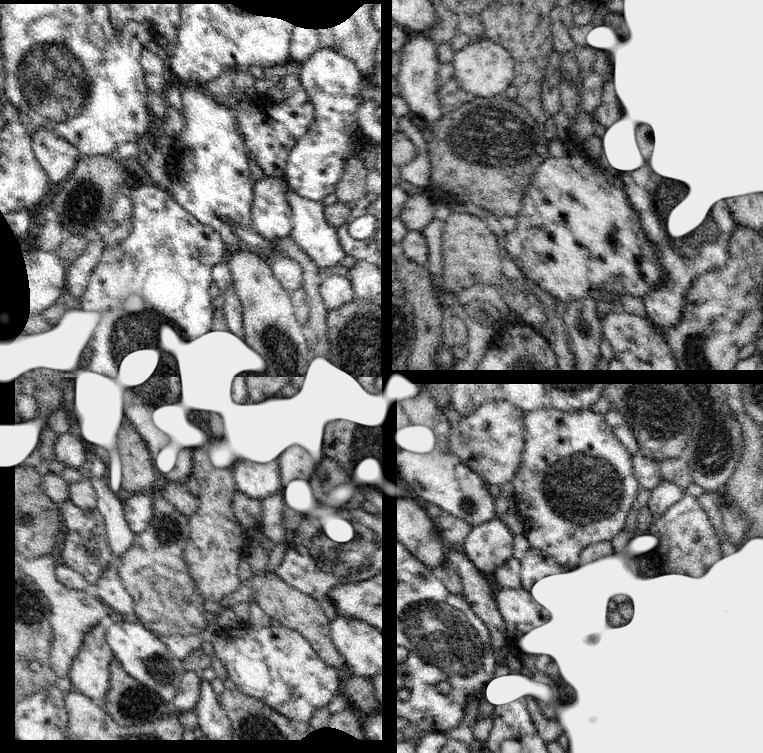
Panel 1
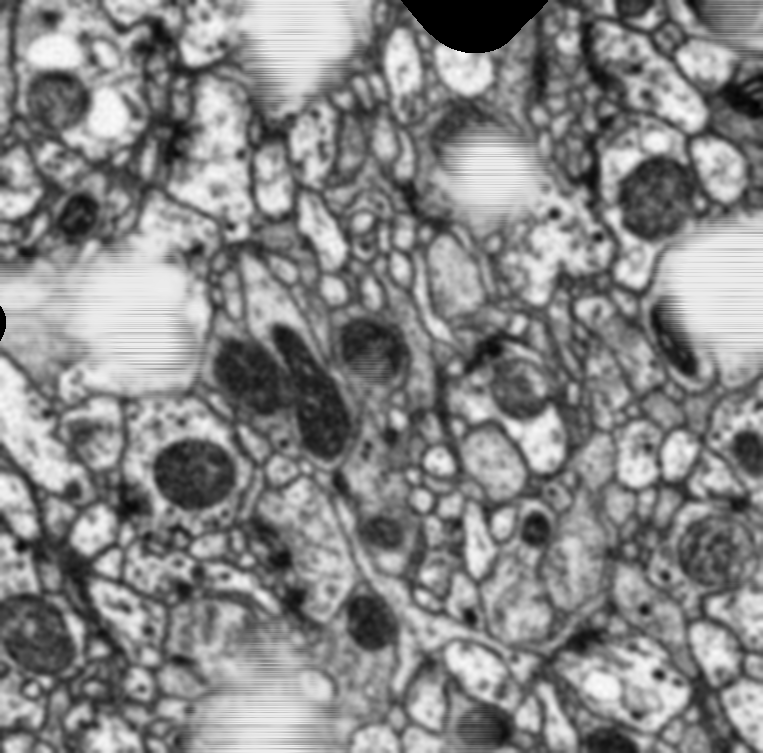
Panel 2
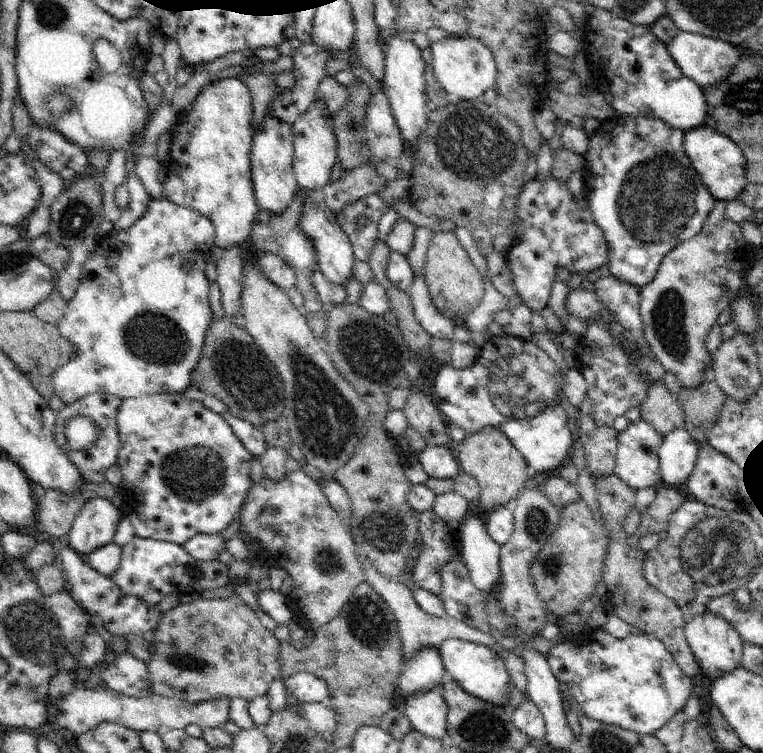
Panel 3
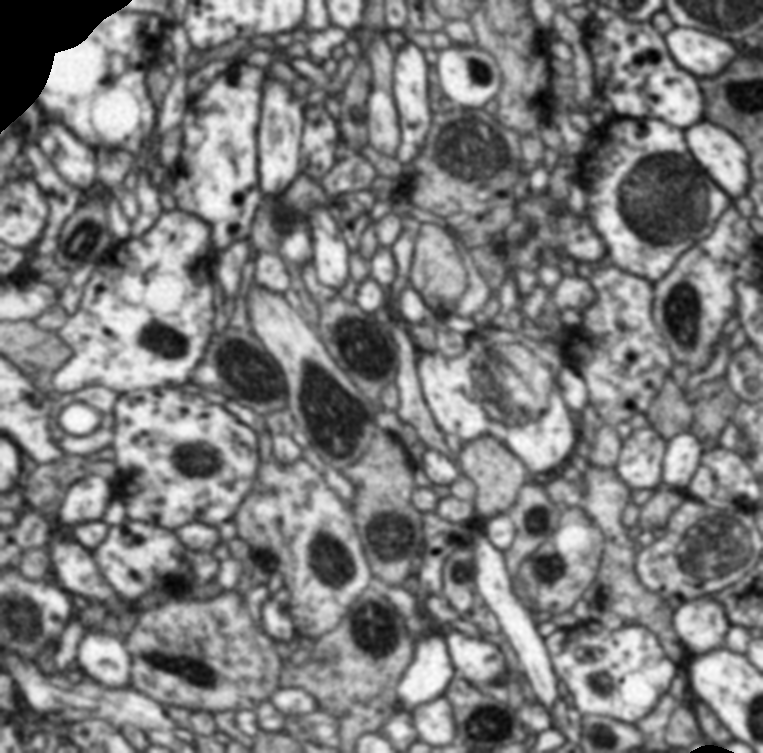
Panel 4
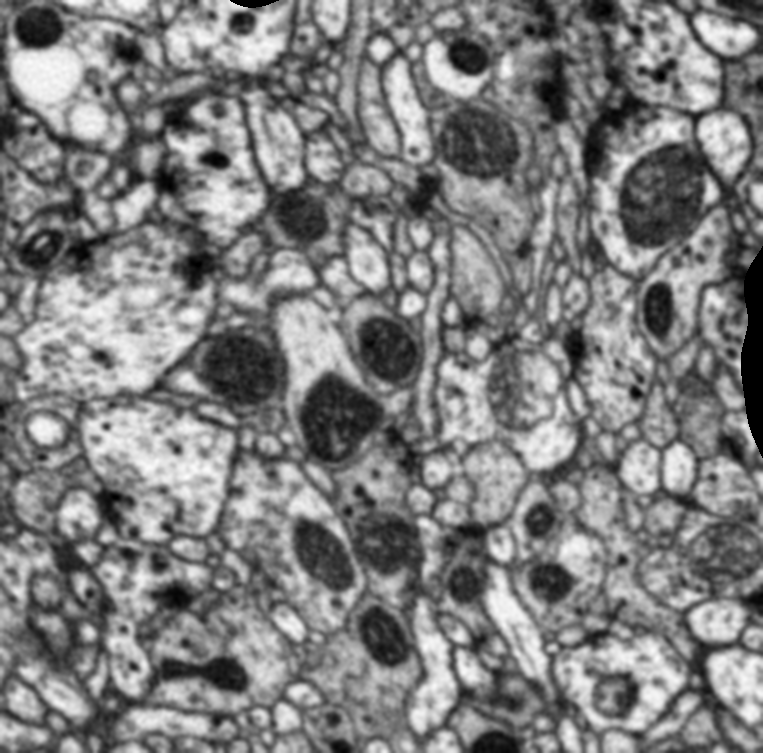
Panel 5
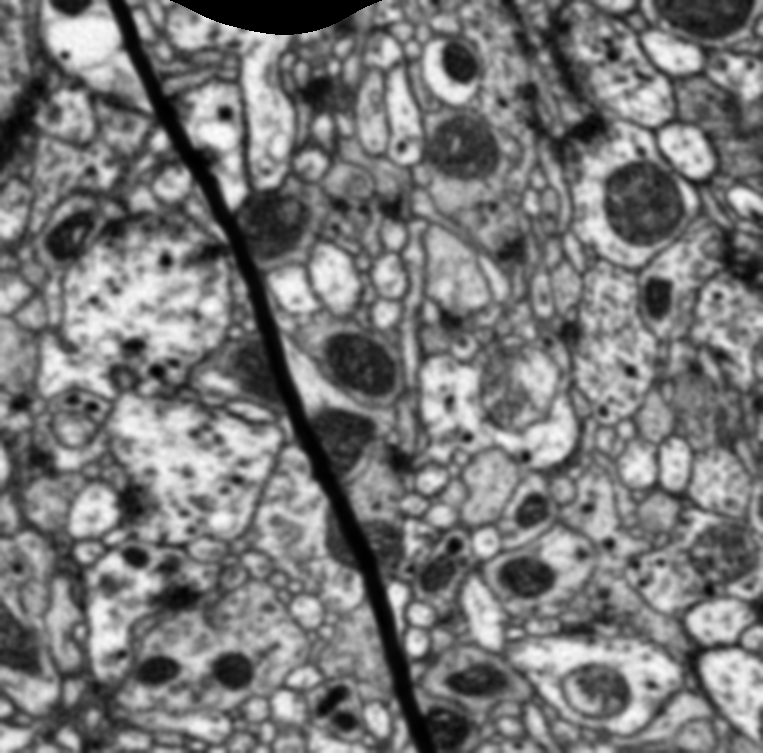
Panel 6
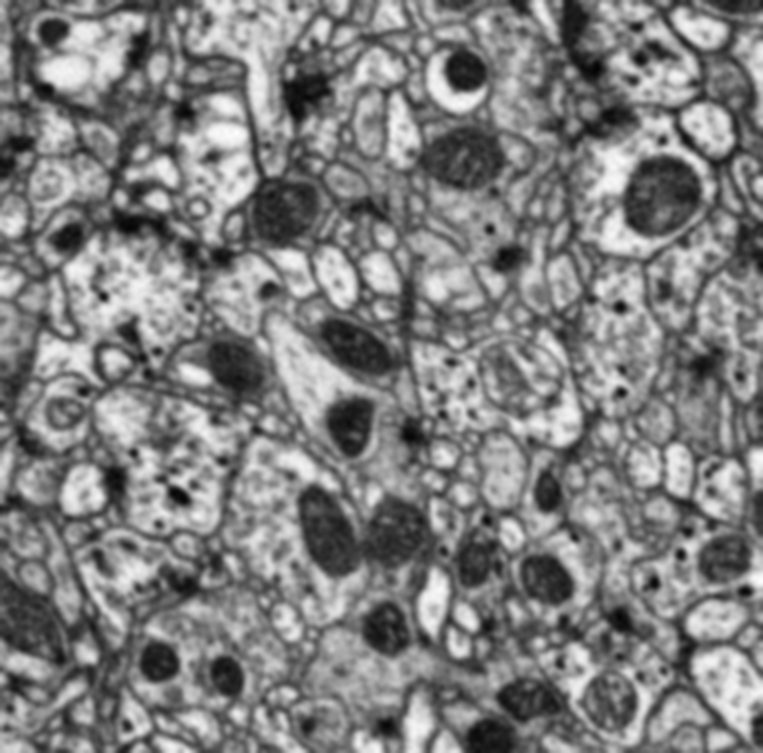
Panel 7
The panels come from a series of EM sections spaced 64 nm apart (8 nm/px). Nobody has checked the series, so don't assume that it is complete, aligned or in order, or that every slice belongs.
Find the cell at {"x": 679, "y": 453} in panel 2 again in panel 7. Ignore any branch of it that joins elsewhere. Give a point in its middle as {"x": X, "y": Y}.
{"x": 680, "y": 463}

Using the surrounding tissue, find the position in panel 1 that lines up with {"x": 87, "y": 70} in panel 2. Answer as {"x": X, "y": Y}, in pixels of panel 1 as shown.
{"x": 82, "y": 51}

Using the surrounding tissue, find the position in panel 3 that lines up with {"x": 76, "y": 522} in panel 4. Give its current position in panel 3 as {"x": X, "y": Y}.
{"x": 86, "y": 543}

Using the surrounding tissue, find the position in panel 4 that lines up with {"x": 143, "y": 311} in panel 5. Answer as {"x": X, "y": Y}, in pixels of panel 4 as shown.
{"x": 164, "y": 309}

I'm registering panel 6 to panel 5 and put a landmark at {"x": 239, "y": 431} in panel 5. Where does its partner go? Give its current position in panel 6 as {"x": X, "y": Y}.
{"x": 282, "y": 431}

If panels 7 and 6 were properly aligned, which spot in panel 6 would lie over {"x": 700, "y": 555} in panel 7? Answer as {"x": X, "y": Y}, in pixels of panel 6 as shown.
{"x": 702, "y": 549}

